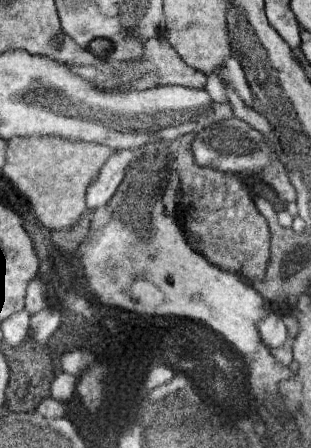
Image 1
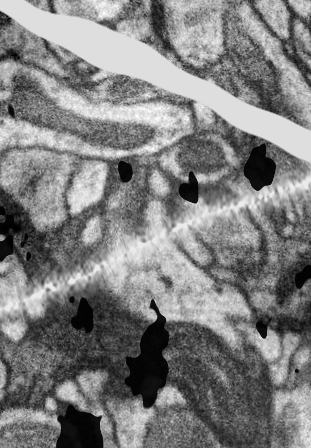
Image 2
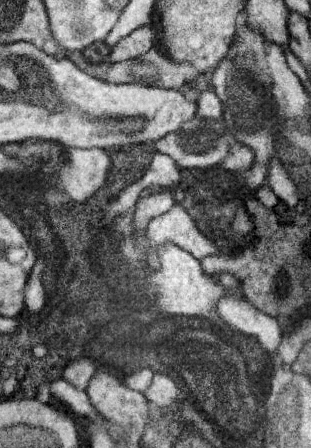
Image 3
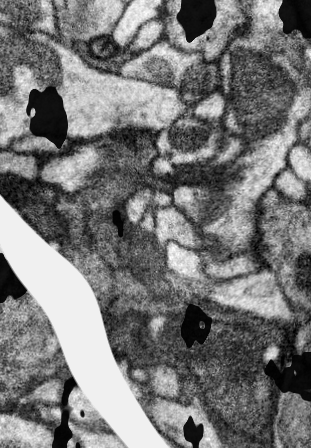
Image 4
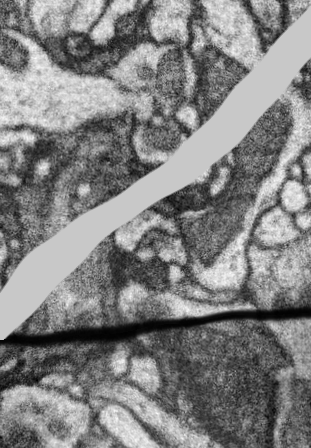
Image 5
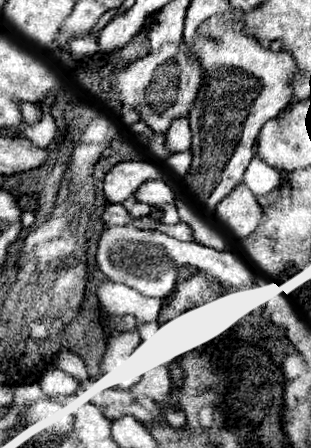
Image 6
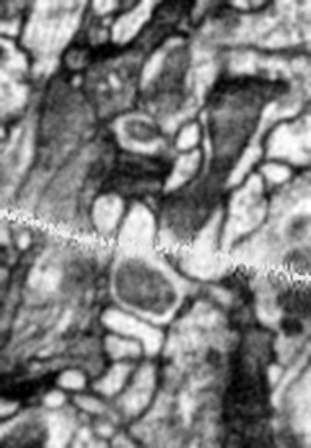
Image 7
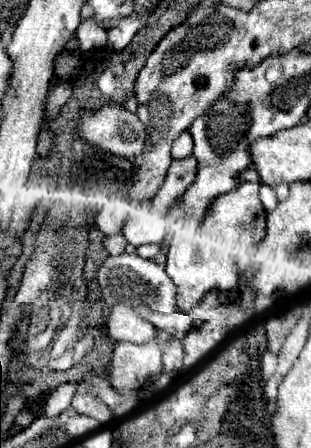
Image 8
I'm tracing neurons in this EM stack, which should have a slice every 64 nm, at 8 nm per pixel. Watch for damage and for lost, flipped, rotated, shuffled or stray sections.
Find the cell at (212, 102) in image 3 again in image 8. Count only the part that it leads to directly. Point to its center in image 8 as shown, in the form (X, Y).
(183, 147)

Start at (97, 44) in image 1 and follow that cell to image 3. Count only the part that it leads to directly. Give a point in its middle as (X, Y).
(96, 53)

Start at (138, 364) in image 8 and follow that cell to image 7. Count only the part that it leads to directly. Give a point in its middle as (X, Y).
(116, 348)

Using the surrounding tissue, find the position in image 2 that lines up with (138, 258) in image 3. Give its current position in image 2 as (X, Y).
(138, 267)

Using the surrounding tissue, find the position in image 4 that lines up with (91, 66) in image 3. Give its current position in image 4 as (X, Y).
(101, 60)

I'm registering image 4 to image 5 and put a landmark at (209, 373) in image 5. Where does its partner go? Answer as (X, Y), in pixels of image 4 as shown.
(214, 365)

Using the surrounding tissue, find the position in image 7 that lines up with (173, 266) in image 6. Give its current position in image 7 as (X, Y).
(176, 303)

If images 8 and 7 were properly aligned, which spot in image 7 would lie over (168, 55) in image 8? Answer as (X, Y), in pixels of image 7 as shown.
(173, 49)

